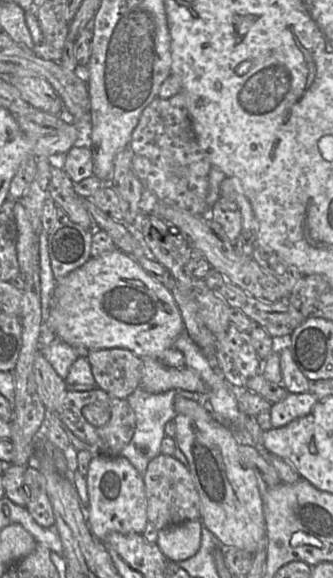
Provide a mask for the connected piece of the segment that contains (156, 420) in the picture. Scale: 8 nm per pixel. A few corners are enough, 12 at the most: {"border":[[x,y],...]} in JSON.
{"border":[[138,387],[126,399],[136,429],[120,456],[143,476],[178,414],[176,390]]}

